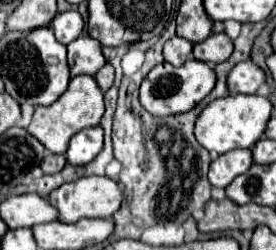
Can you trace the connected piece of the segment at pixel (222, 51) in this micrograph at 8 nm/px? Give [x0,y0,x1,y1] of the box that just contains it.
[193,33,233,63]

